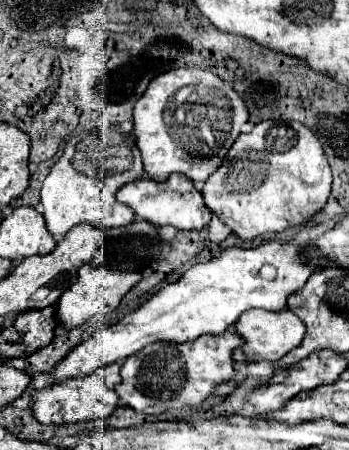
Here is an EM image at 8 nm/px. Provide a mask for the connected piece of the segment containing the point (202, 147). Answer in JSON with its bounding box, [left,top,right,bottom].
[133,68,249,182]

